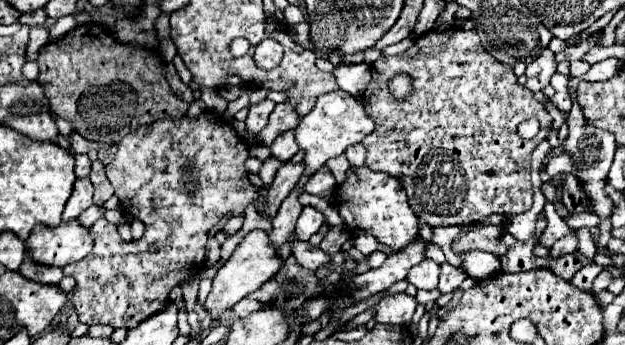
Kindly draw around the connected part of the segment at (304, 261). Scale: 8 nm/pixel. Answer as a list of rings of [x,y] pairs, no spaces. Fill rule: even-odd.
[[[292,242],[292,256],[308,270],[316,272],[320,266],[332,262],[332,258],[328,254],[324,254],[318,246],[312,246],[308,242]]]

